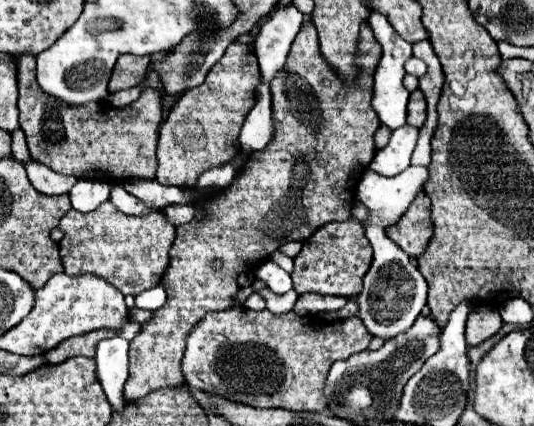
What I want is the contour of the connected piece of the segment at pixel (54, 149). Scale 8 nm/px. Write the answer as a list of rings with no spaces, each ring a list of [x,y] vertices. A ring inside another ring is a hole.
[[[17,57],[17,77],[19,77],[19,125],[25,131],[27,147],[33,159],[41,161],[49,169],[61,175],[73,175],[77,179],[97,179],[105,183],[127,183],[131,179],[155,179],[157,171],[157,137],[161,123],[161,91],[145,87],[141,97],[127,107],[113,107],[109,103],[91,103],[87,107],[71,109],[57,99],[49,99],[35,81],[35,57]]]

